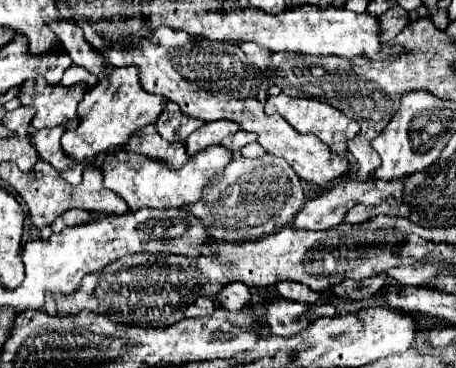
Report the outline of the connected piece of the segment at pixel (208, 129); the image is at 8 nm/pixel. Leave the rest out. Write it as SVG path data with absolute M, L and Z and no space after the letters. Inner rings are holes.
M210 121L204 123L198 131L194 131L194 135L190 135L190 139L186 139L186 151L188 155L196 155L198 151L210 147L210 145L220 145L224 137L234 135L238 131L238 123L234 121Z

